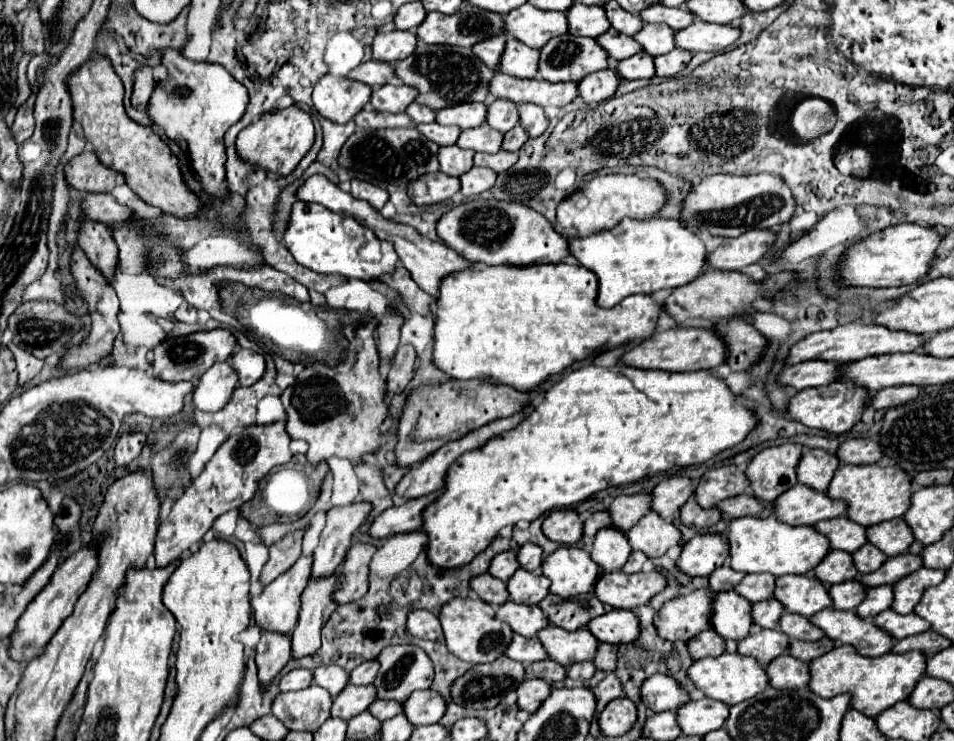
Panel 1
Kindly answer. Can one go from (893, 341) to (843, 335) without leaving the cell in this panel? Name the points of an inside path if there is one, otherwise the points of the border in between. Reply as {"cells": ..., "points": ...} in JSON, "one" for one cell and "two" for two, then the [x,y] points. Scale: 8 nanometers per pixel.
{"cells":"one","points":[[868,341]]}

